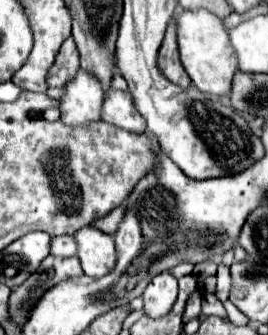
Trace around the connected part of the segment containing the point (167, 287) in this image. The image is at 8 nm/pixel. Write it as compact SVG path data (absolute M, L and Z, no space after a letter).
M165 270L165 272L157 274L145 288L143 310L151 318L165 316L171 310L175 298L177 298L177 280L175 280L175 276L171 276L171 272Z

